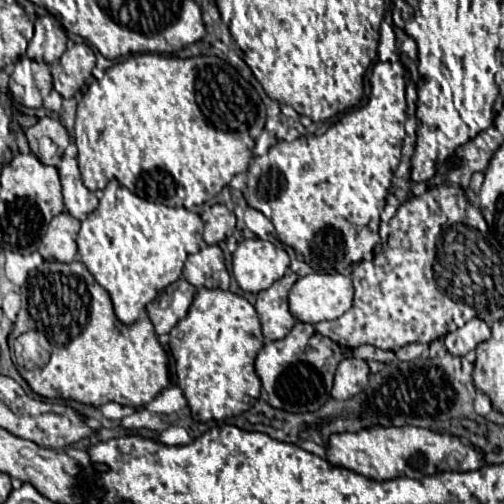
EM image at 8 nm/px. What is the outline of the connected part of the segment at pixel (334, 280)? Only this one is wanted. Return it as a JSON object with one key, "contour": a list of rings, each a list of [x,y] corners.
{"contour":[[[309,274],[299,278],[289,292],[289,310],[299,322],[317,324],[343,316],[353,304],[354,288],[351,278],[341,274]]]}

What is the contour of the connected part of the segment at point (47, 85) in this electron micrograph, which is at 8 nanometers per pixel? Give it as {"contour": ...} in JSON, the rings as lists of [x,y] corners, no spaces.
{"contour":[[[23,56],[20,60],[25,60],[25,58],[27,58],[27,62],[29,62],[31,72],[33,72],[33,82],[35,82],[35,86],[37,86],[39,94],[41,94],[42,106],[43,98],[45,98],[53,89],[50,67],[44,62],[36,62],[26,56]]]}

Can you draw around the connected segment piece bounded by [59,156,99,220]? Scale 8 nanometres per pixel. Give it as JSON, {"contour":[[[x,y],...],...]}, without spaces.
{"contour":[[[63,156],[61,164],[59,164],[59,176],[61,176],[67,212],[77,220],[85,220],[97,208],[99,200],[91,190],[87,190],[83,186],[81,174],[79,174],[79,168],[77,168],[77,160]]]}

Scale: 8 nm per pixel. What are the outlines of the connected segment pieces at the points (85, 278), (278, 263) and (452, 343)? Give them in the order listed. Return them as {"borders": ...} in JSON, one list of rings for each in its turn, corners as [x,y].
{"borders":[[[[43,262],[37,270],[33,270],[21,288],[21,312],[17,314],[17,322],[10,333],[8,343],[12,346],[15,340],[29,330],[43,332],[51,342],[51,360],[45,368],[19,368],[21,376],[27,380],[31,390],[43,398],[63,398],[75,400],[89,406],[103,406],[107,402],[117,402],[121,406],[131,406],[135,410],[143,410],[159,392],[169,386],[167,374],[167,354],[157,340],[153,324],[149,318],[137,320],[131,326],[125,326],[117,320],[113,312],[111,298],[105,288],[101,288],[91,272],[81,262],[61,264],[61,262]]],[[[259,238],[243,240],[233,252],[233,276],[241,290],[251,294],[273,286],[283,278],[287,268],[287,252]]],[[[473,318],[455,332],[449,332],[445,336],[445,346],[453,356],[465,356],[469,350],[475,350],[477,344],[489,338],[491,338],[491,328],[487,326],[487,322],[481,318]]]]}

